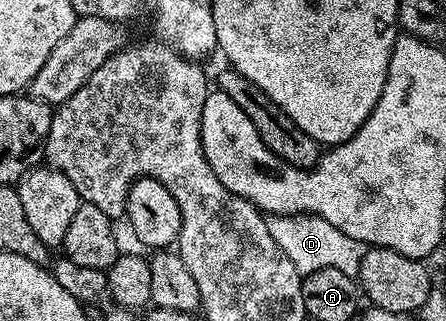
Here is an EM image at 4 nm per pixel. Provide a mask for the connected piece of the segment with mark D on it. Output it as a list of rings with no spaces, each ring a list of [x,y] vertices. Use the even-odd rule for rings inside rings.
[[[274,214],[266,217],[265,223],[283,256],[295,264],[302,276],[319,272],[319,268],[339,268],[339,272],[356,275],[367,249],[364,242],[351,240],[347,232],[339,232],[332,224],[327,224],[314,214]]]

